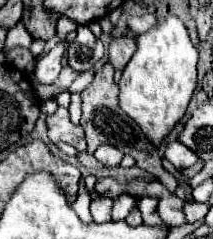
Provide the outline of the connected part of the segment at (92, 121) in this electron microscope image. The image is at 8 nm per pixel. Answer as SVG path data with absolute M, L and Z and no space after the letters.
M106 62L100 70L96 70L94 80L90 82L90 86L82 92L82 120L80 126L86 132L86 142L88 142L88 154L94 154L94 150L100 144L112 144L116 148L120 148L124 154L130 154L132 158L136 158L136 166L158 176L160 182L170 190L170 194L176 194L178 182L176 178L162 168L162 158L158 154L158 150L154 146L150 146L150 142L146 142L142 130L138 124L134 124L134 120L124 114L118 106L118 84L114 82L114 66L110 62Z

